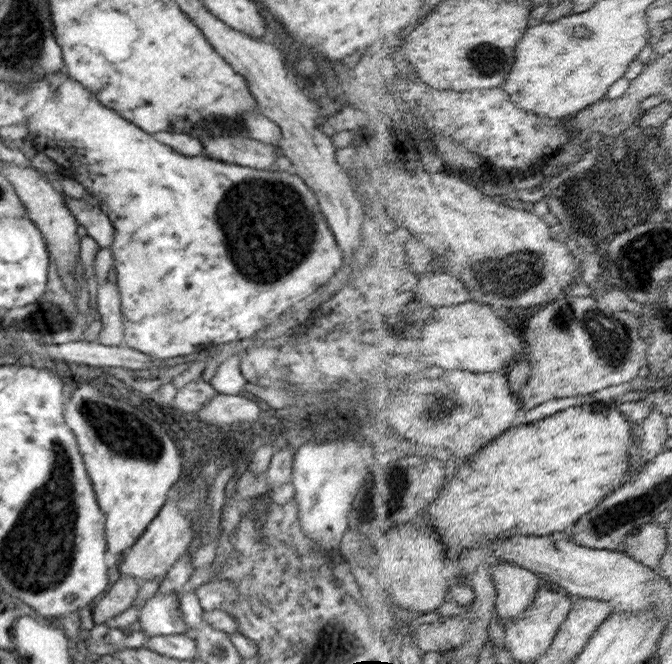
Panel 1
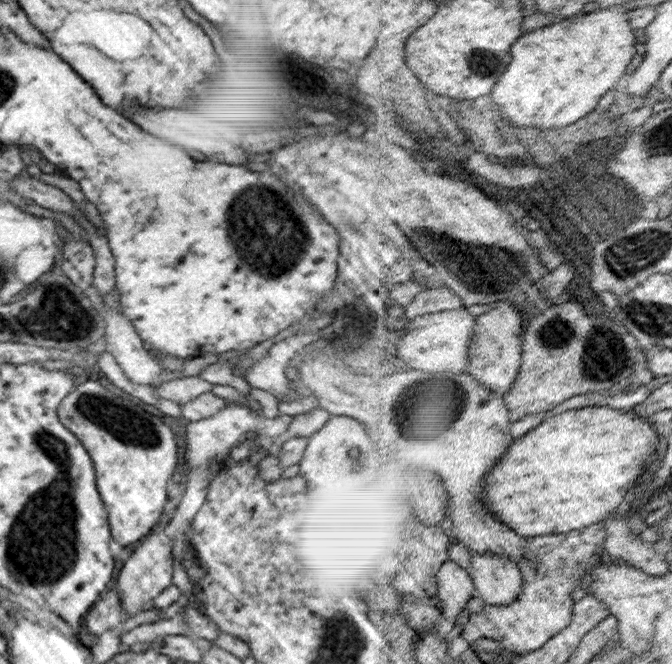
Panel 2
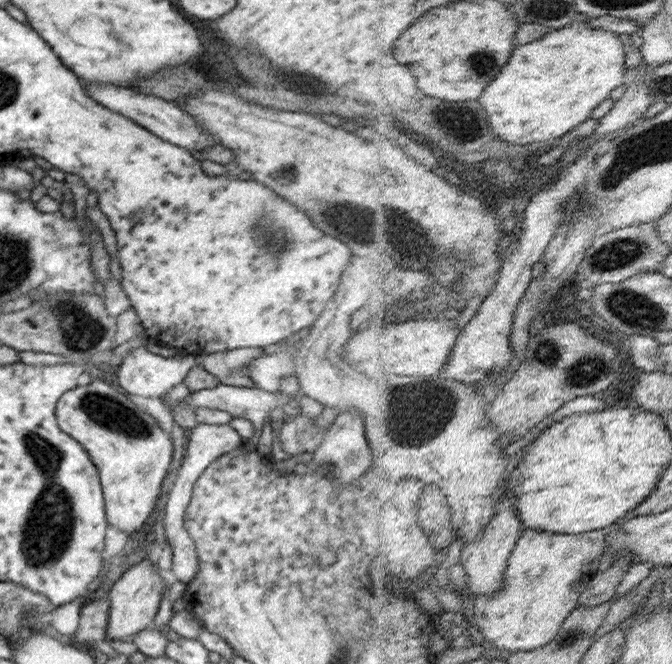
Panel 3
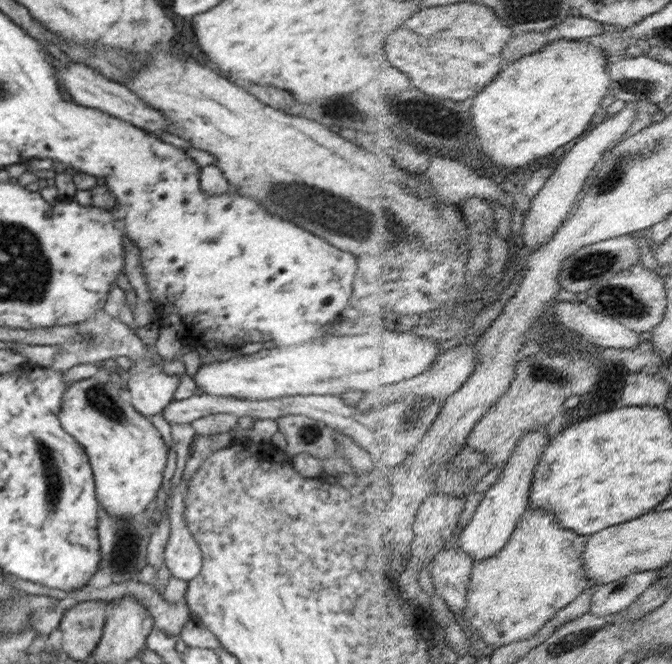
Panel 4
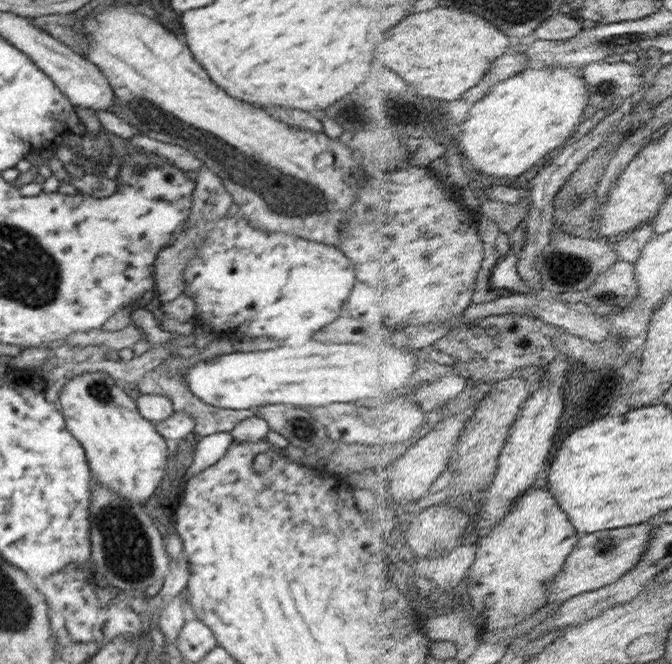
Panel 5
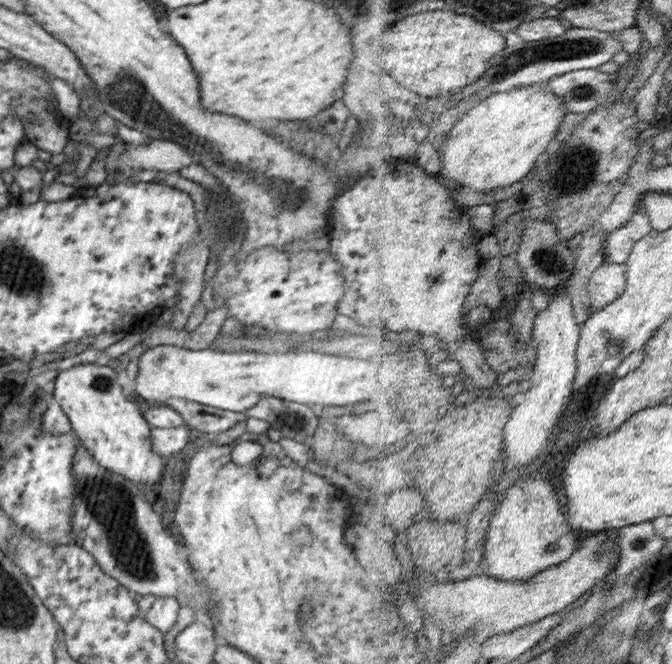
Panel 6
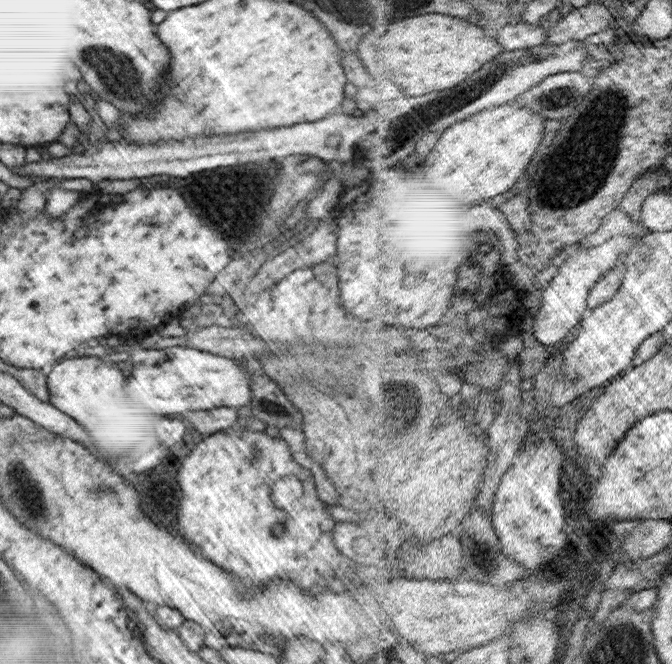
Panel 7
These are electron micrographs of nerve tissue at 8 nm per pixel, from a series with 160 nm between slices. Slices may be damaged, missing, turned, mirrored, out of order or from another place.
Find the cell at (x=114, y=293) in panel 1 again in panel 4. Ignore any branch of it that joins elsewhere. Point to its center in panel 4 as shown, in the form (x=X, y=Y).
(x=153, y=389)

